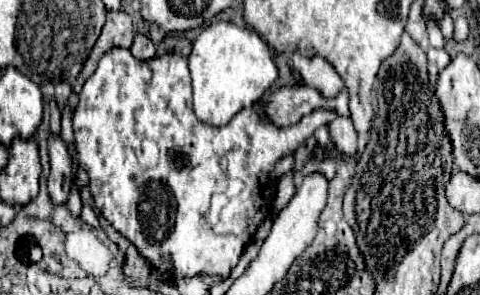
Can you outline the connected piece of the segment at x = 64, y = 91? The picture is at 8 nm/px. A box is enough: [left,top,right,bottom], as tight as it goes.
[55,81,71,109]

